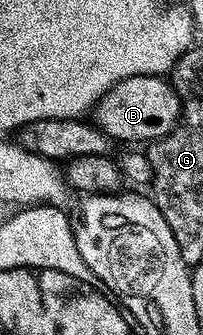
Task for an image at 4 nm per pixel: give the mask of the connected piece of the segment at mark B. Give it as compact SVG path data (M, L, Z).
M138 74L121 80L105 92L93 107L94 125L116 143L151 144L165 137L179 122L180 102L177 92L166 77Z

